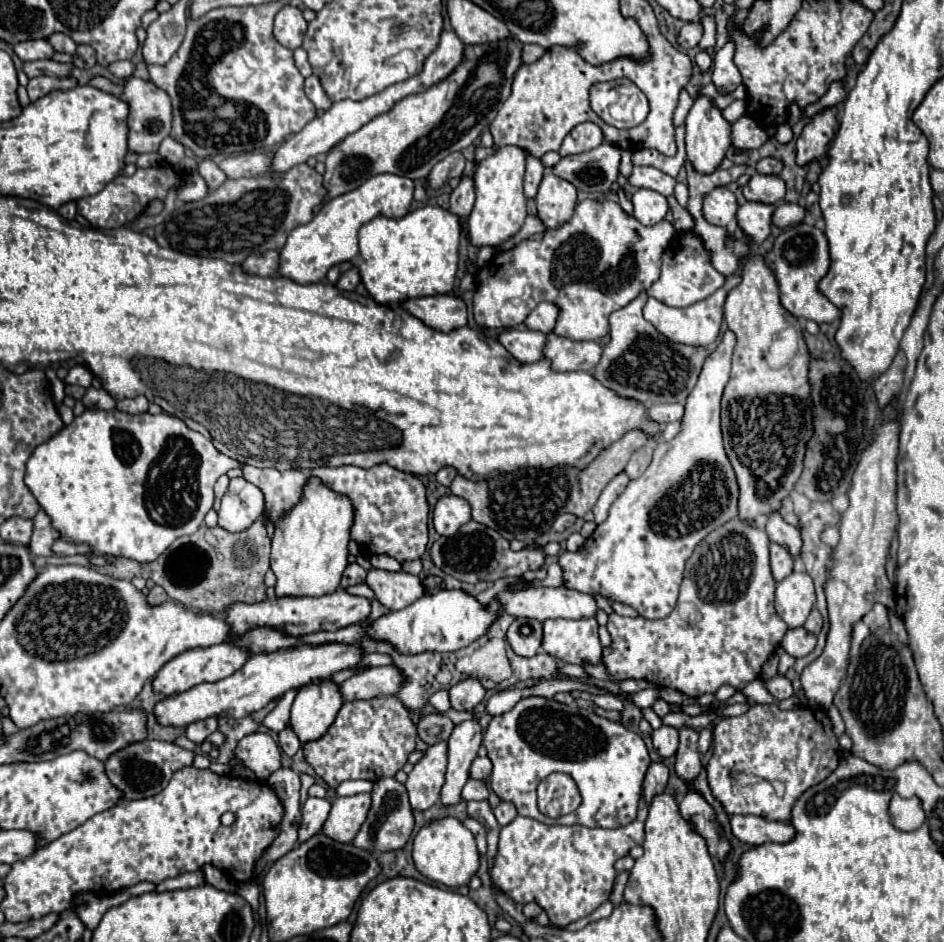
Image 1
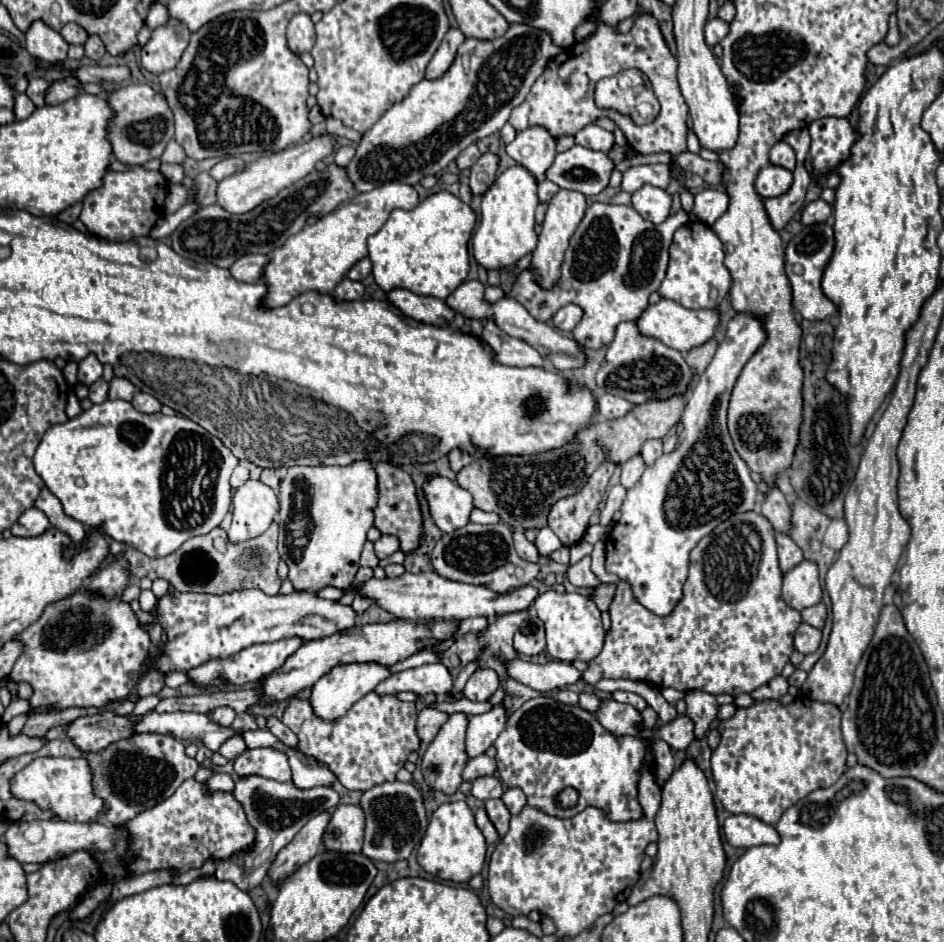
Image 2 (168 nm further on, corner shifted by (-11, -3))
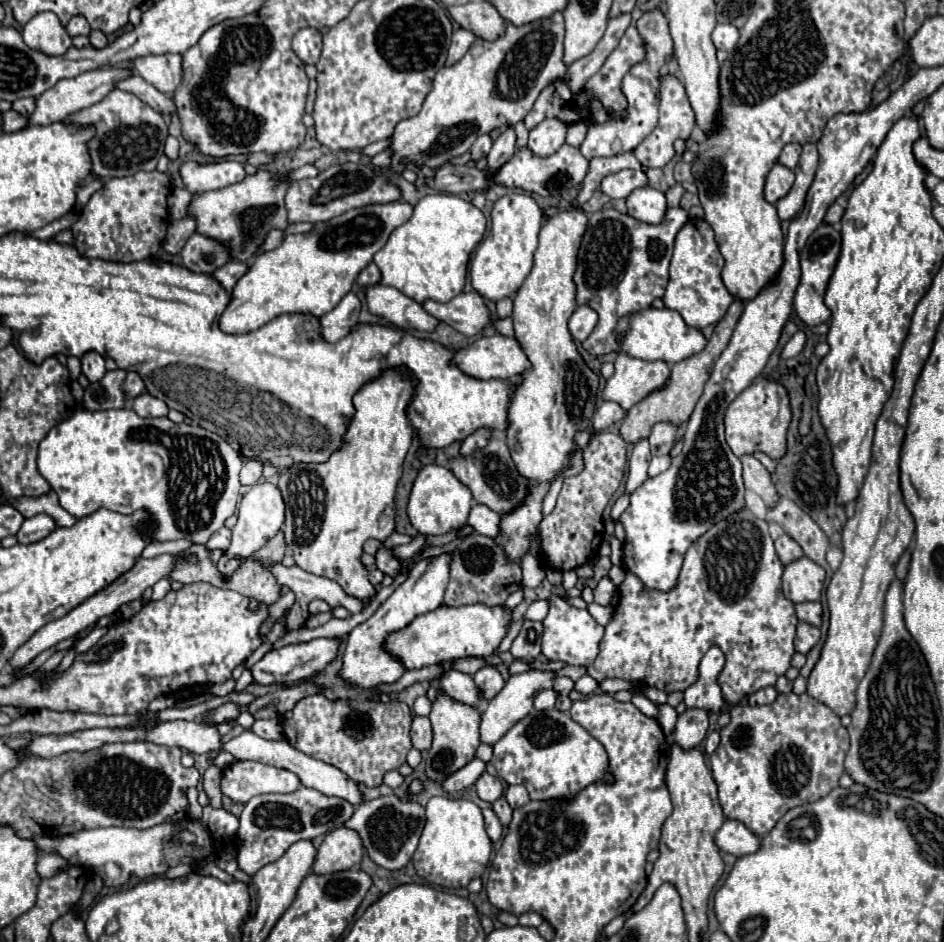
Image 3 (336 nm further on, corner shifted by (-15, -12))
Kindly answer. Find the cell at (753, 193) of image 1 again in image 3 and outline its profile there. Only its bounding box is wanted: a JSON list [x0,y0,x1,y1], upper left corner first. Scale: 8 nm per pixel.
[764,163,794,203]

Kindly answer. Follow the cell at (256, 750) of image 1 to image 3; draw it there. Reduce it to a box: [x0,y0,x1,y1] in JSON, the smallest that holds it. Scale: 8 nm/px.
[220,761,300,803]

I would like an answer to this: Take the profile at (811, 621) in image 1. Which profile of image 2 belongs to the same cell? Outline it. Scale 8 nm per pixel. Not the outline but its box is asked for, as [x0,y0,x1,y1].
[802,602,826,630]

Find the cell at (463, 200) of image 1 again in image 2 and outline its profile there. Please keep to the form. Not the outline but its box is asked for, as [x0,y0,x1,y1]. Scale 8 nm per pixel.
[470,154,498,196]

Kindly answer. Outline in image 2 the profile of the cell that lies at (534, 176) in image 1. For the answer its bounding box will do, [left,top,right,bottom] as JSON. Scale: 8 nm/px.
[506,126,556,182]

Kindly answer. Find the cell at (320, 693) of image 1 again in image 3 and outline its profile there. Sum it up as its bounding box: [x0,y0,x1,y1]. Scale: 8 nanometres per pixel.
[340,553,452,691]

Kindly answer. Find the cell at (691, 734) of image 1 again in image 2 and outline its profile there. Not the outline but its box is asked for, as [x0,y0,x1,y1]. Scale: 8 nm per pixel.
[684,690,734,740]

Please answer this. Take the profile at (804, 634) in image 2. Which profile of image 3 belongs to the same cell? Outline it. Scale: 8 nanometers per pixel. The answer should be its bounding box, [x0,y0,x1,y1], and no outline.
[794,621,820,653]

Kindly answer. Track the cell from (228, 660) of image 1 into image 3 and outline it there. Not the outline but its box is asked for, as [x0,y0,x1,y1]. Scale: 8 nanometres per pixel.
[252,639,342,685]

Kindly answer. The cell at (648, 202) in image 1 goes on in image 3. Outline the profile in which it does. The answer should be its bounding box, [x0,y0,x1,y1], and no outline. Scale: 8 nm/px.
[626,187,666,223]

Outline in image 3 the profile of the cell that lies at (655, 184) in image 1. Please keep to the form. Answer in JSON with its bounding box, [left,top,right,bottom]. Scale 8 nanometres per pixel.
[600,169,646,199]

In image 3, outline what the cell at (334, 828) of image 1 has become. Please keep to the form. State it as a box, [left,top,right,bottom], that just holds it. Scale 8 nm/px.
[312,827,362,875]

